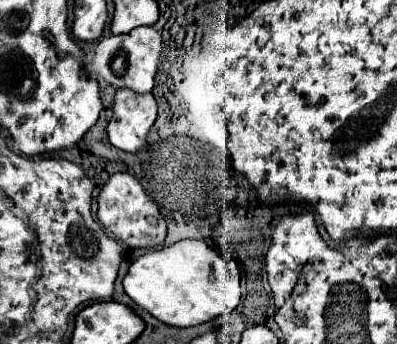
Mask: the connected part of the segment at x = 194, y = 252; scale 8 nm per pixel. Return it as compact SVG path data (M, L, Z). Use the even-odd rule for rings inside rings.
M182 239L170 247L154 249L138 257L124 277L124 291L158 321L172 327L194 327L237 308L242 291L240 270L236 268L232 279L218 251L200 239Z

